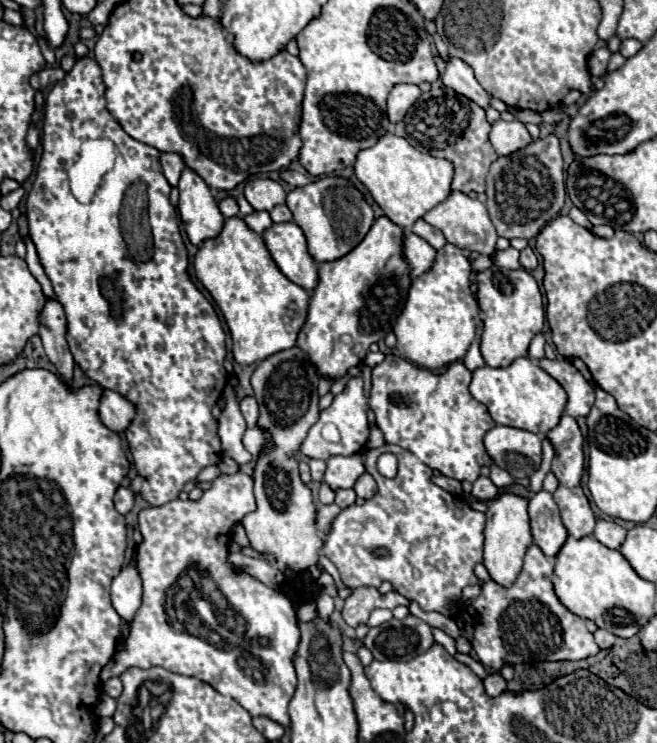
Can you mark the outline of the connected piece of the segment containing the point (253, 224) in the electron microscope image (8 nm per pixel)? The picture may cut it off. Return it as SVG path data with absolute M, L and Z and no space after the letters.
M252 212L252 214L244 216L244 222L250 230L254 230L256 234L262 234L266 228L270 228L272 218L268 212Z

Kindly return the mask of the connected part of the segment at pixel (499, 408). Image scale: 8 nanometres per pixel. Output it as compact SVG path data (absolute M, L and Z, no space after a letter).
M516 358L508 368L474 370L470 394L488 408L496 424L522 428L536 436L546 436L560 422L568 404L566 390L530 358Z

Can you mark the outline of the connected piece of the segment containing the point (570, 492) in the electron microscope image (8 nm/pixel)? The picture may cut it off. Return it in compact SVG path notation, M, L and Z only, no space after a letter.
M558 486L558 490L554 492L554 500L560 508L562 524L572 538L580 540L580 538L590 536L594 532L596 518L590 508L590 502L584 496L580 486L576 486L576 488Z

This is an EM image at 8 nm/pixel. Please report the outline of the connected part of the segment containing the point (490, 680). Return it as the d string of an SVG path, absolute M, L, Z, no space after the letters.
M490 672L484 680L484 688L486 688L486 694L490 698L496 698L506 690L506 680L498 672Z

